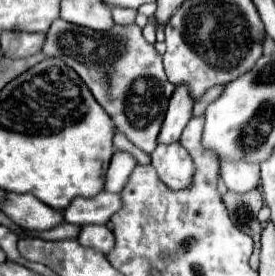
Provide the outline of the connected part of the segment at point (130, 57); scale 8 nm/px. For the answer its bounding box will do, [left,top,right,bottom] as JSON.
[42,18,174,154]

